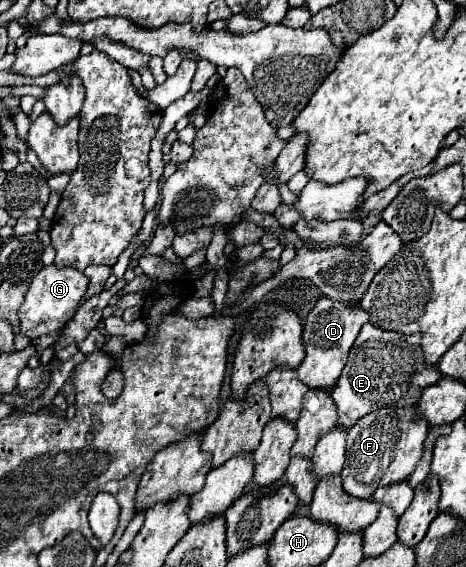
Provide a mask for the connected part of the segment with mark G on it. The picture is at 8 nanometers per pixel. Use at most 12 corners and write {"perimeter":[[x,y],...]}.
{"perimeter":[[43,268],[19,310],[21,334],[61,330],[83,302],[89,278]]}

